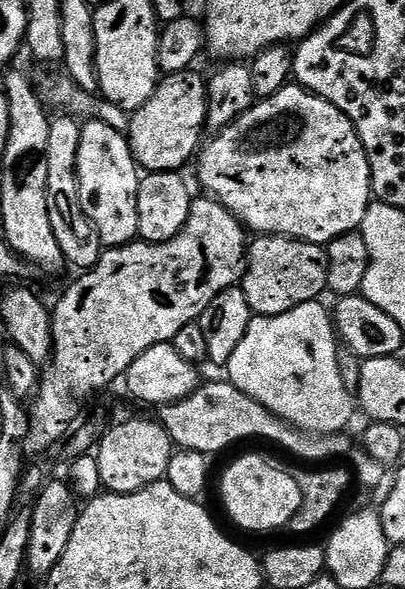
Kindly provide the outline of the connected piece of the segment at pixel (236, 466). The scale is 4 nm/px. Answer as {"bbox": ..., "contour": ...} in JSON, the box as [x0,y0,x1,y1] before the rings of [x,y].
{"bbox":[219,456,301,532],"contour":[[[243,456],[235,460],[223,472],[223,481],[219,484],[219,492],[223,495],[223,508],[227,516],[239,528],[247,532],[275,532],[278,528],[286,529],[291,523],[293,514],[297,514],[297,506],[301,506],[301,490],[297,486],[294,475],[283,468],[278,468],[271,460],[263,456]]]}

